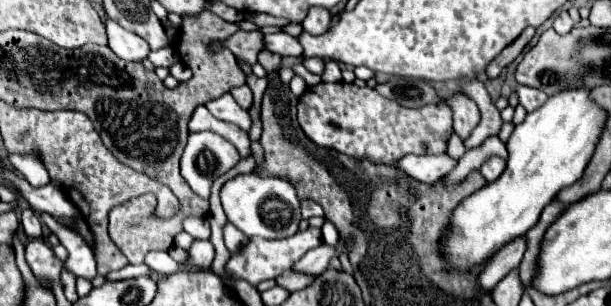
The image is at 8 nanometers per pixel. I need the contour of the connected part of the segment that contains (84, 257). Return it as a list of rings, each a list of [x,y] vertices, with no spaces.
[[[42,212],[41,218],[50,227],[50,231],[54,231],[58,235],[60,243],[68,249],[68,261],[64,263],[64,267],[68,271],[72,271],[76,277],[94,279],[96,277],[96,261],[94,261],[94,255],[92,255],[90,247],[86,245],[86,241],[80,235],[72,233],[70,229],[60,227],[48,213]]]

